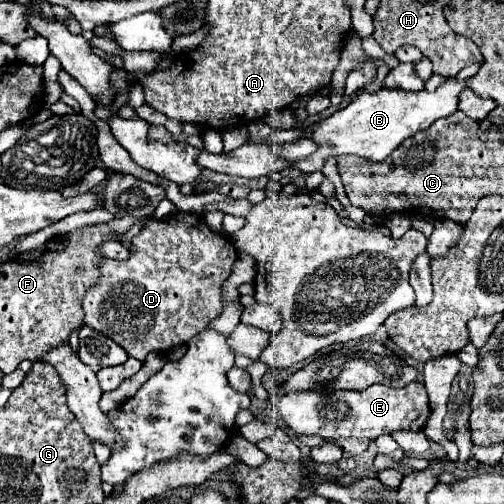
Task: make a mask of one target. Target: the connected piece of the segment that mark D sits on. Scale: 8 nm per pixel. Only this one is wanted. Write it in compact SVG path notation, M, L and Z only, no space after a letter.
M184 211L170 215L170 219L150 217L128 249L128 259L102 259L102 265L98 265L100 277L82 299L84 323L122 345L130 357L144 361L150 351L160 353L188 343L190 337L198 335L214 317L218 317L222 311L220 285L232 273L238 251L228 237L212 231L202 217Z

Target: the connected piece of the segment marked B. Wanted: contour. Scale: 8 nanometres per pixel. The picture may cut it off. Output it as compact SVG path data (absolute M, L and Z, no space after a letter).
M454 77L446 79L436 91L400 91L400 89L394 89L394 91L388 91L388 89L380 89L376 93L358 93L348 107L344 109L338 109L336 113L332 113L330 117L326 117L324 121L320 121L312 133L312 139L318 141L318 153L314 153L314 157L306 157L306 161L298 161L298 167L300 171L304 173L312 173L312 171L320 171L322 169L322 163L330 157L330 155L358 155L358 157L364 157L364 159L372 159L372 161L384 161L394 149L398 149L402 145L402 141L406 141L408 137L412 137L416 131L422 131L422 129L428 129L436 119L442 119L442 117L448 117L456 111L458 107L458 95L466 89L466 81L458 81Z

